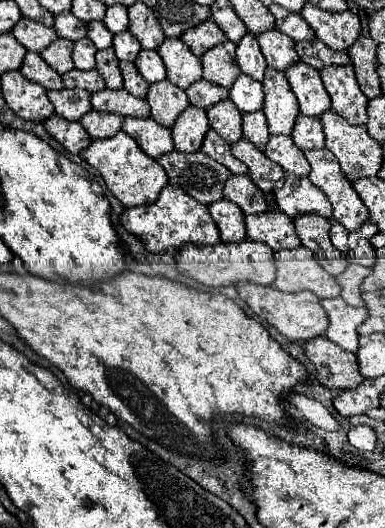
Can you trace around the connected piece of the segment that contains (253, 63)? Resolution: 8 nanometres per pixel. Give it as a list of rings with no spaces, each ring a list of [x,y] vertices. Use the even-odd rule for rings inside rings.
[[[245,34],[243,40],[237,46],[237,64],[243,74],[251,76],[253,80],[263,80],[263,72],[267,68],[267,62],[261,54],[259,42],[253,34]]]

